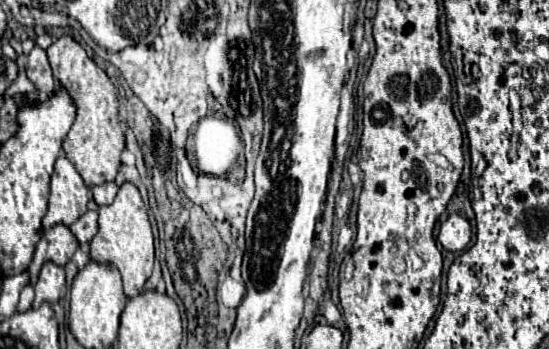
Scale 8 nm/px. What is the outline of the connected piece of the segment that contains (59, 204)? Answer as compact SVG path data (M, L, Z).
M60 156L54 164L54 174L50 180L50 200L48 212L42 218L42 230L52 228L54 224L70 226L82 214L86 214L88 204L88 186L74 168L74 164Z

